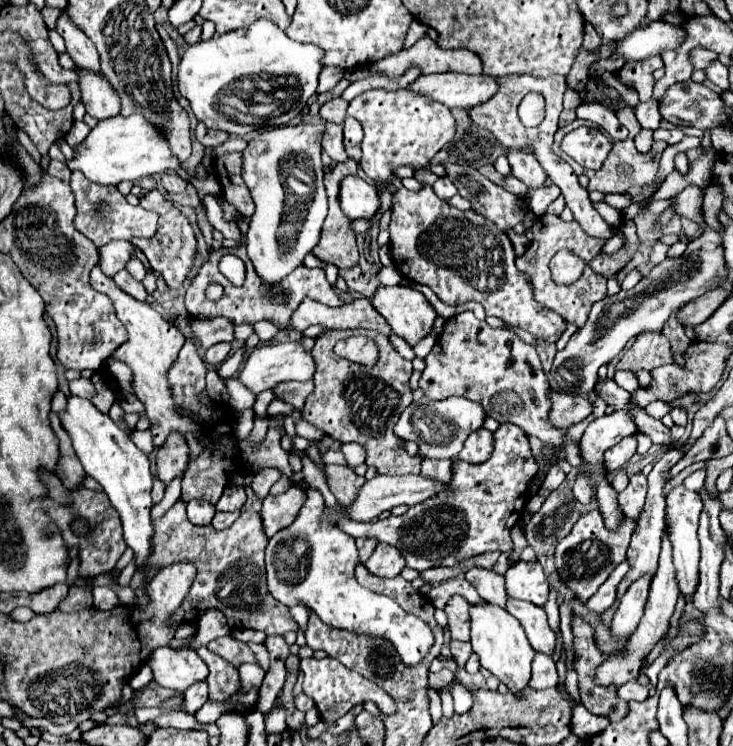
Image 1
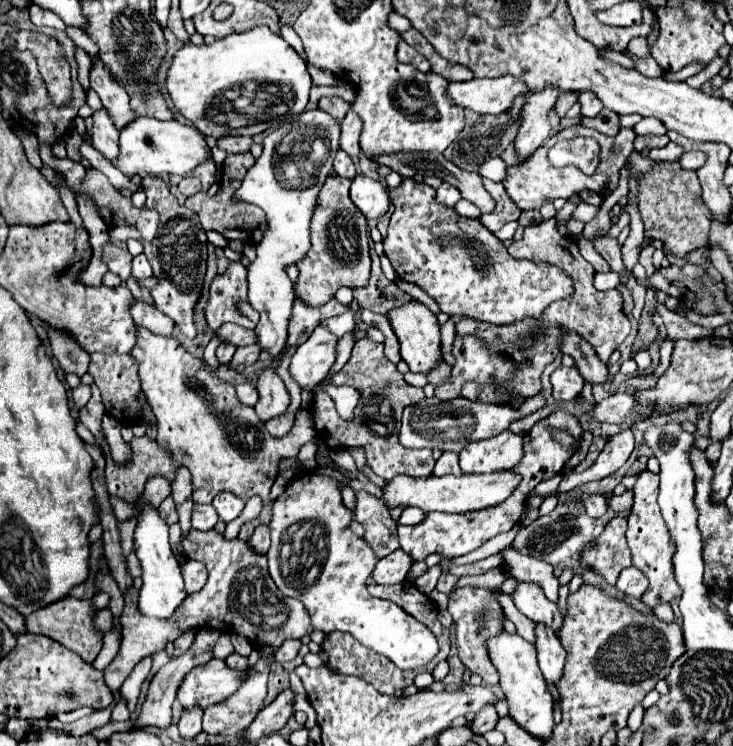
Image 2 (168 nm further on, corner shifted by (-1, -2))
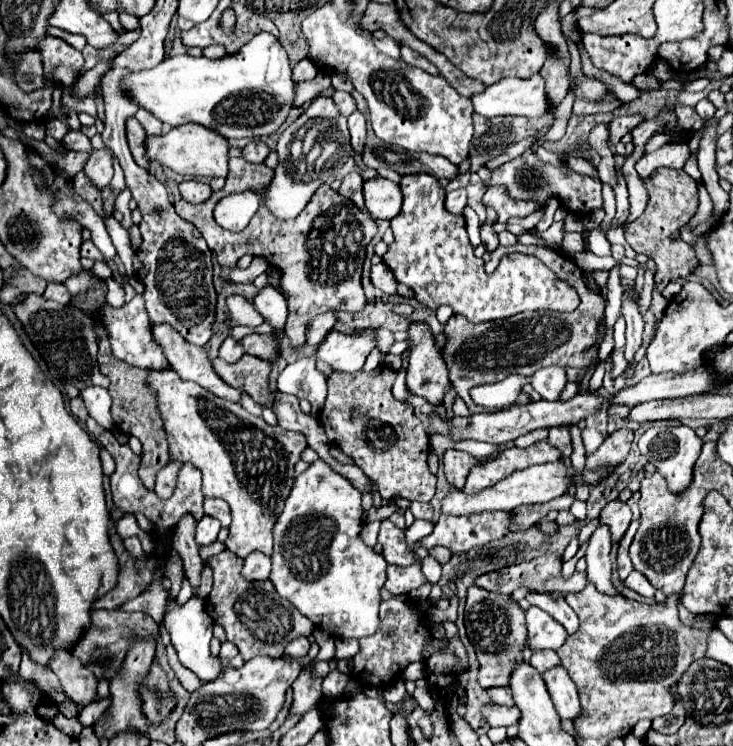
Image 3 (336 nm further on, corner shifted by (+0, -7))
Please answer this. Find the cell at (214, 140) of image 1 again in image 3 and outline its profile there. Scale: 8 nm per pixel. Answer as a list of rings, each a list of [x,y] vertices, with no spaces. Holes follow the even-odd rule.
[[[252,140],[250,144],[246,144],[242,148],[242,158],[248,160],[248,162],[254,162],[254,164],[260,164],[268,156],[268,152],[270,150],[268,150],[268,146],[262,140]]]

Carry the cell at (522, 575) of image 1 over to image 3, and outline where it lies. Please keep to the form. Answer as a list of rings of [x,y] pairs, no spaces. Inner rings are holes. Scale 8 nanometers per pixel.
[[[530,606],[526,610],[526,626],[528,626],[528,646],[532,650],[542,648],[558,650],[568,636],[566,628],[562,628],[560,622],[556,622],[538,606]]]

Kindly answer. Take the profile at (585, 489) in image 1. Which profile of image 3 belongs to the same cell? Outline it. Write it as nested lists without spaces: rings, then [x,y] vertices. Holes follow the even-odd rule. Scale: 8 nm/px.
[[[598,524],[598,528],[592,532],[590,540],[588,540],[588,548],[586,548],[586,564],[588,564],[588,570],[586,570],[586,576],[588,580],[600,588],[602,592],[606,594],[618,594],[618,590],[612,586],[610,582],[610,544],[612,544],[612,538],[610,538],[610,528],[606,528],[606,524]]]

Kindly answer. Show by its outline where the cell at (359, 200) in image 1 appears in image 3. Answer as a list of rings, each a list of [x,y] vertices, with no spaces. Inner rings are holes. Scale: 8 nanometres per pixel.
[[[382,176],[366,180],[364,182],[364,204],[366,204],[368,214],[374,220],[380,220],[380,218],[392,220],[400,212],[400,206],[402,206],[400,186]]]

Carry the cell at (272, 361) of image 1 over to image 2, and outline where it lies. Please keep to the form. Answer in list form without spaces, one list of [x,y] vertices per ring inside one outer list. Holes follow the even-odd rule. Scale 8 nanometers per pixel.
[[[317,327],[307,343],[297,347],[289,371],[301,389],[313,391],[325,379],[337,359],[337,341],[339,337],[327,327]]]

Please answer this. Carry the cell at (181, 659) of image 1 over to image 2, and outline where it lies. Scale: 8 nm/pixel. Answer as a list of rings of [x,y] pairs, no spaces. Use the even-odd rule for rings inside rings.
[[[211,659],[209,663],[195,667],[179,687],[177,701],[183,709],[201,707],[207,709],[209,705],[221,703],[231,693],[239,689],[239,683],[247,679],[249,669],[237,671],[227,667],[223,659]]]

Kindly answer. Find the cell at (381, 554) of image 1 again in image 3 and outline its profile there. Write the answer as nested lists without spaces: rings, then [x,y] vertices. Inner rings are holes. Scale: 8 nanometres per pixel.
[[[420,564],[410,566],[388,566],[386,568],[386,584],[384,588],[390,594],[408,594],[412,588],[418,588],[426,582]]]

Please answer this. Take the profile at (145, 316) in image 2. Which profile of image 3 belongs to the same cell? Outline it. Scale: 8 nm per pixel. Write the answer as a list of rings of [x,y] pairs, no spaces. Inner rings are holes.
[[[152,324],[152,336],[160,344],[166,360],[182,380],[198,382],[224,400],[240,400],[240,392],[228,386],[212,368],[204,348],[186,342],[170,324]]]

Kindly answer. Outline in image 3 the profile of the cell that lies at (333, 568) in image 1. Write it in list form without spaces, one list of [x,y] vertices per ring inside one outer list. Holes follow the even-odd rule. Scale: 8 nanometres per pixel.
[[[316,460],[304,474],[294,480],[294,486],[284,502],[284,510],[274,526],[274,552],[272,552],[272,572],[270,580],[278,594],[290,600],[300,614],[312,620],[320,630],[332,634],[334,638],[364,638],[380,630],[380,588],[386,578],[386,560],[366,546],[360,538],[362,524],[362,504],[360,492],[334,472],[324,460]]]

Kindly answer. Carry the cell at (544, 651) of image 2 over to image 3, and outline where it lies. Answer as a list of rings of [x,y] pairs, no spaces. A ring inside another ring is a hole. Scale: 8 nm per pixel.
[[[552,666],[542,674],[542,680],[546,682],[548,694],[554,702],[554,708],[560,718],[572,720],[580,712],[578,692],[574,682],[568,676],[568,670],[564,666]]]

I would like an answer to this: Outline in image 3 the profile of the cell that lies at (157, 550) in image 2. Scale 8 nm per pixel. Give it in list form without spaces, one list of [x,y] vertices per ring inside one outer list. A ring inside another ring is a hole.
[[[168,592],[168,600],[166,600],[166,608],[164,608],[164,618],[162,618],[162,624],[160,626],[166,628],[166,632],[170,634],[170,642],[176,648],[182,666],[190,668],[202,682],[214,680],[214,676],[218,676],[218,672],[224,666],[230,666],[228,660],[220,660],[220,658],[214,658],[210,654],[212,620],[204,612],[204,600],[192,596],[186,604],[178,604],[178,600],[172,598],[172,594]]]

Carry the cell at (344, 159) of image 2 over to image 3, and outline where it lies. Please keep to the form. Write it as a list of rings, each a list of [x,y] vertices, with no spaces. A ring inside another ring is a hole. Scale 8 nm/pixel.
[[[350,172],[350,174],[342,180],[342,186],[338,188],[338,192],[340,192],[344,198],[352,200],[358,208],[364,210],[364,204],[362,204],[362,184],[364,184],[362,176],[356,174],[356,172]]]

